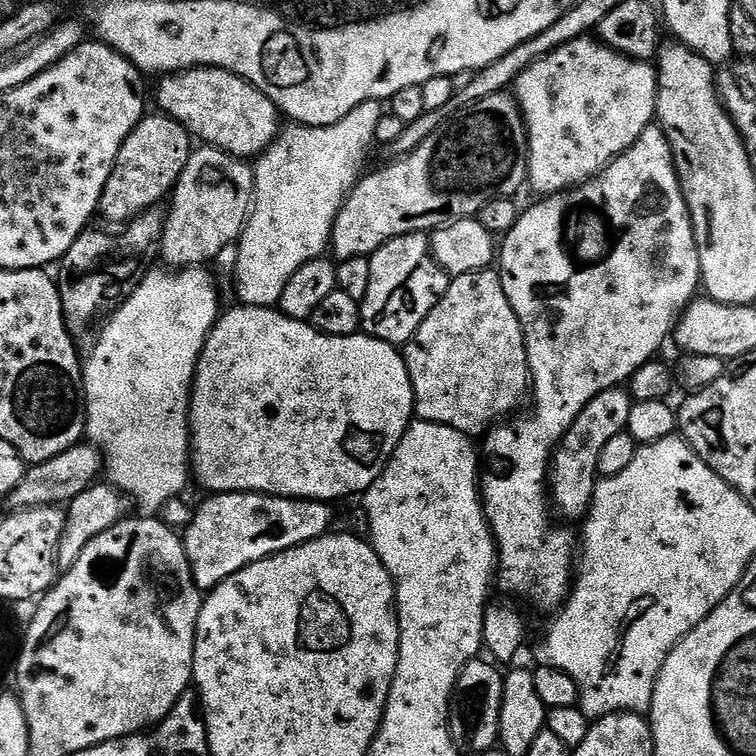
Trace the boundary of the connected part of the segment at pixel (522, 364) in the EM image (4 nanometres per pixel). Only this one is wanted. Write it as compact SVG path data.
M476 271L455 277L429 315L432 320L426 317L420 324L424 332L419 329L416 332L420 340L409 343L406 348L415 415L421 420L445 424L465 434L483 433L497 418L507 417L516 399L523 394L524 387L529 387L530 369L524 327L504 295L502 282L492 280L492 276L476 280Z

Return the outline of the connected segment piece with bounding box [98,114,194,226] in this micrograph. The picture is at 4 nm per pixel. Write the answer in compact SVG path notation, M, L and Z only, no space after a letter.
M145 115L122 146L120 159L106 182L98 209L99 215L104 215L108 224L127 225L149 208L157 207L161 203L159 200L173 191L187 160L191 158L194 140L187 129L169 115L157 115Z

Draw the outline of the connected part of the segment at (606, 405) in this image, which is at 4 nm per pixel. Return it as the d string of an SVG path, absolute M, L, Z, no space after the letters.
M615 386L598 393L572 424L570 430L561 440L556 452L556 459L552 464L550 474L550 488L554 490L552 496L559 508L563 511L563 517L569 520L580 520L585 517L587 509L592 501L592 494L597 484L598 460L604 446L623 433L631 421L633 399L624 390L625 387Z

